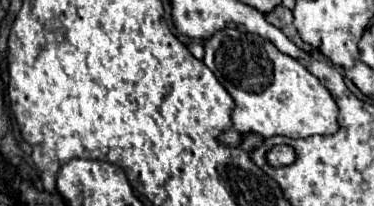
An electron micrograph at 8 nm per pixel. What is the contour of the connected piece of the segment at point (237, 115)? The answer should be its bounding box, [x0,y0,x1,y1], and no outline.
[203,27,339,147]

